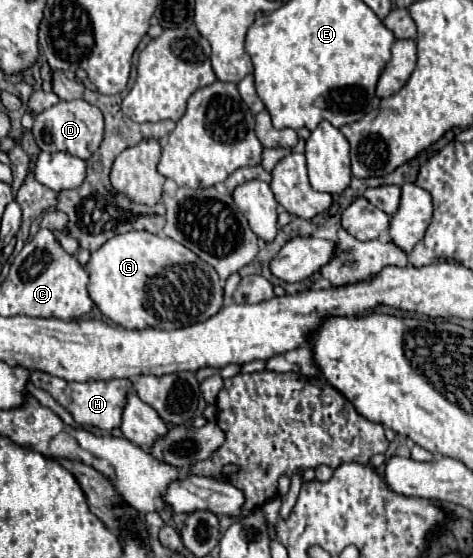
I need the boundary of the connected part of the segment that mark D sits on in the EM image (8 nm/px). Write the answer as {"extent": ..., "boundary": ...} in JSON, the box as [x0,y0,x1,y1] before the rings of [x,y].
{"extent":[33,100,103,160],"boundary":[[[61,100],[37,114],[33,124],[33,138],[43,152],[67,152],[71,156],[79,156],[81,160],[89,160],[103,140],[103,114],[97,106],[85,100]]]}

